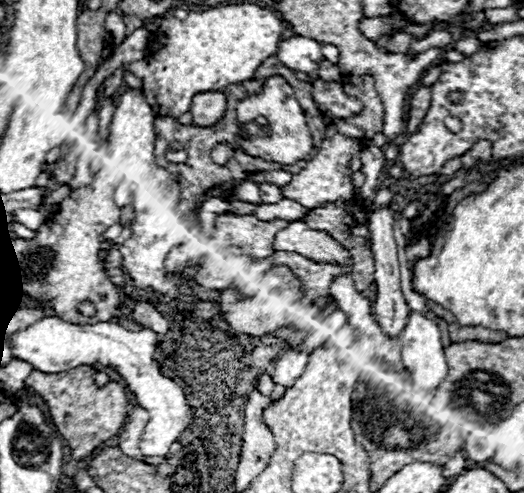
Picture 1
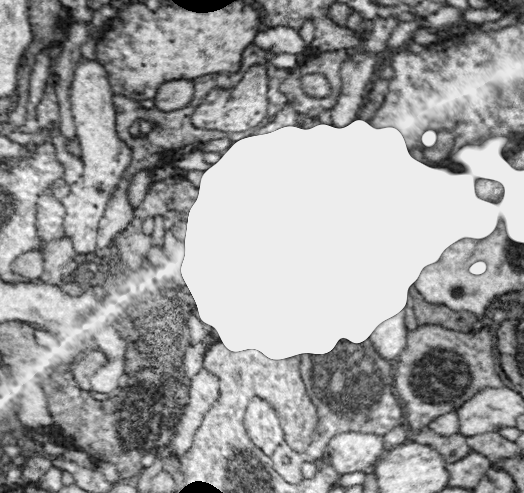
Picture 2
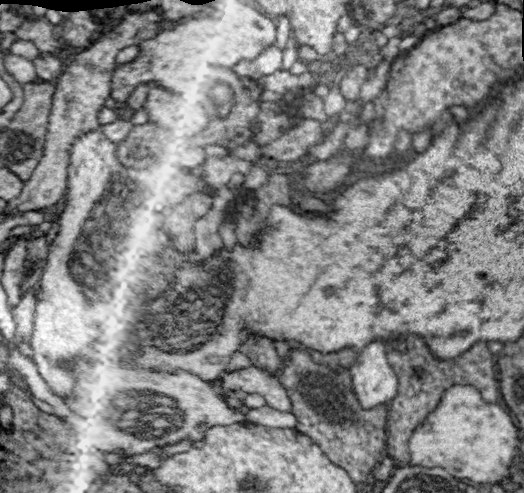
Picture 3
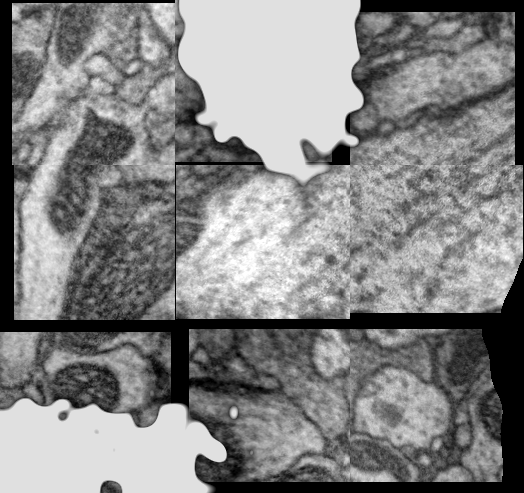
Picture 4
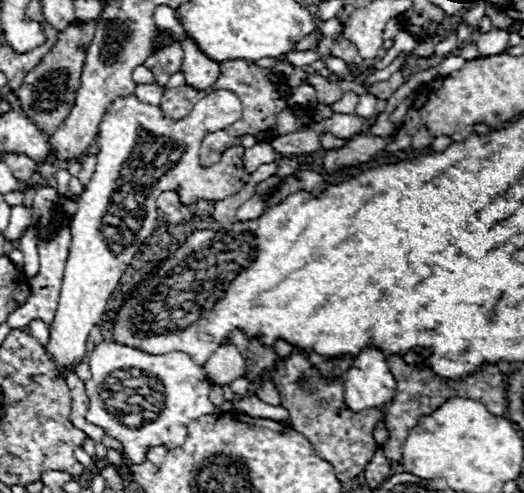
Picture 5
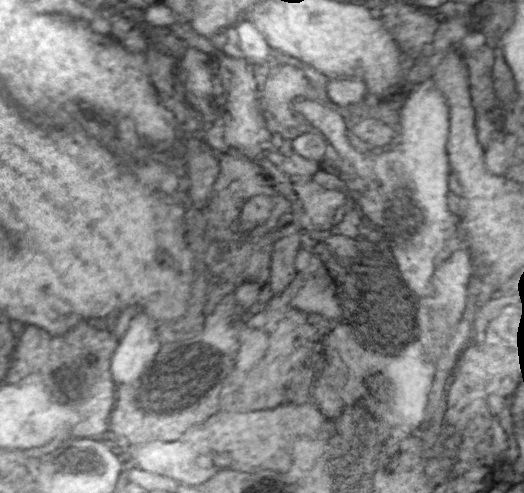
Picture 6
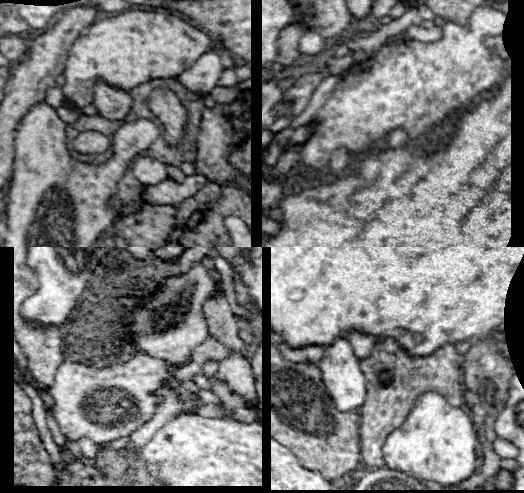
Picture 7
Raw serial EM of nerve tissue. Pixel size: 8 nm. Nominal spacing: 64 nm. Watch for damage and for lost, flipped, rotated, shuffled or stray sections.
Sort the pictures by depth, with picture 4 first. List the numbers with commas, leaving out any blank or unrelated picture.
4, 5, 3, 7, 6, 1, 2

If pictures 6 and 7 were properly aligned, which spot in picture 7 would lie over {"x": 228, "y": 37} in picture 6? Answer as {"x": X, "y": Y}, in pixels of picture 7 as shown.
{"x": 231, "y": 67}

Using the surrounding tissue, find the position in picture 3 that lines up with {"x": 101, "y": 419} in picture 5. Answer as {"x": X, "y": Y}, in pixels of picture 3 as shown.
{"x": 111, "y": 441}

